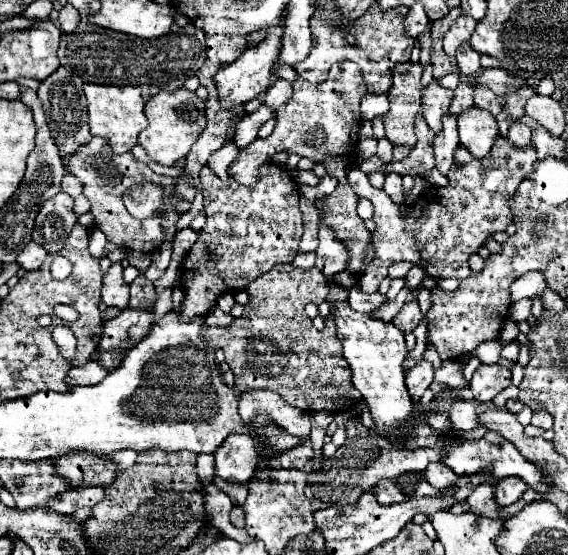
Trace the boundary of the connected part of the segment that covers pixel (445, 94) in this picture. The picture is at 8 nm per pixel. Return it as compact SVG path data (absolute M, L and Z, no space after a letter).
M433 79L425 89L423 89L423 113L425 113L425 119L433 113L441 119L441 113L447 111L449 103L453 99L453 91L451 89L445 89L439 85L437 79Z

